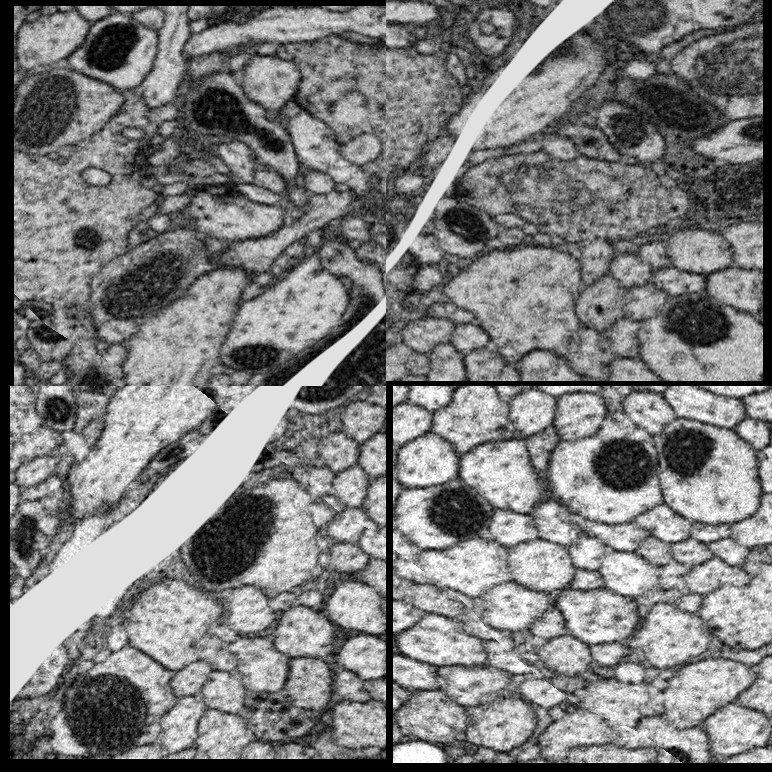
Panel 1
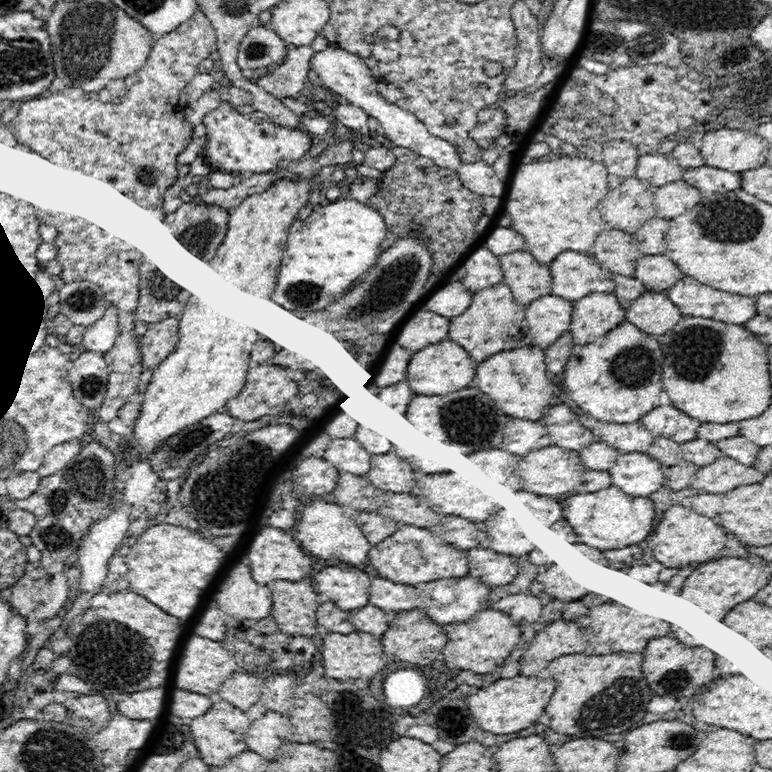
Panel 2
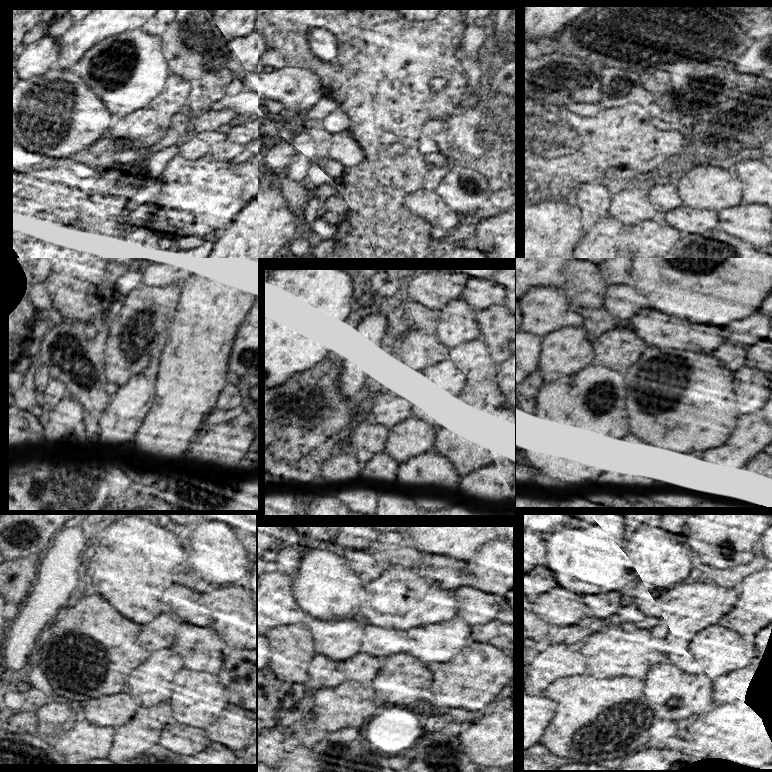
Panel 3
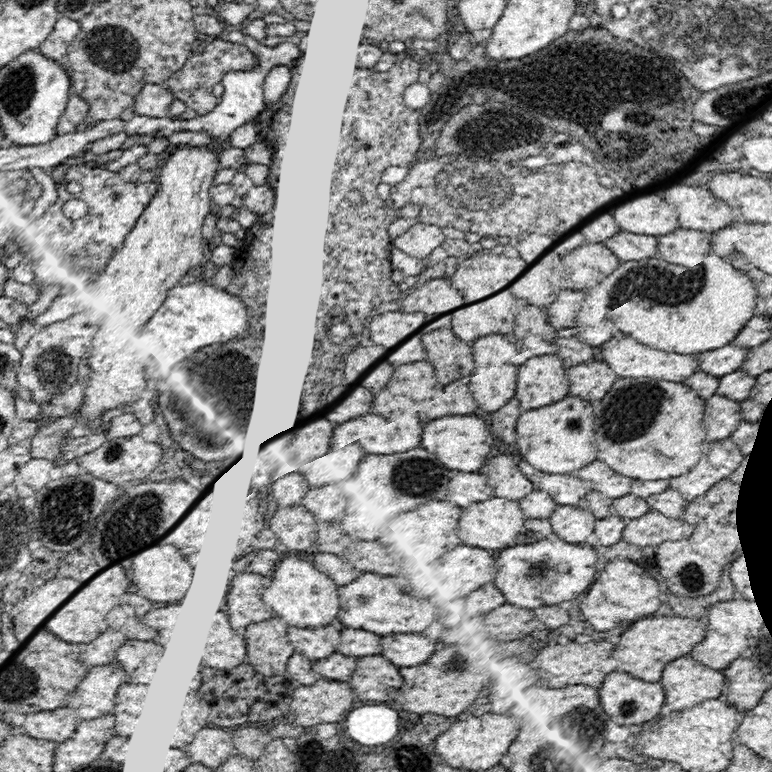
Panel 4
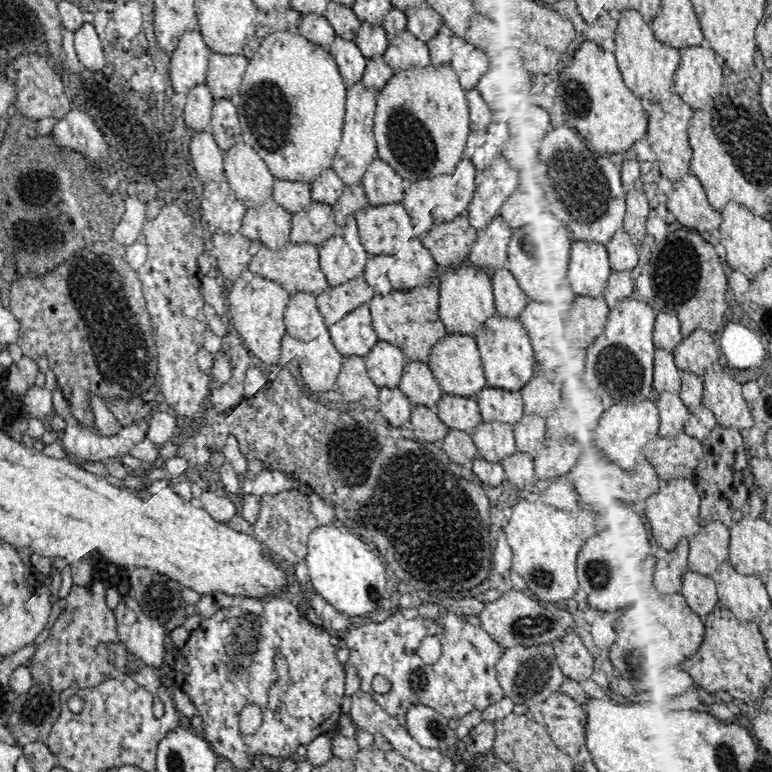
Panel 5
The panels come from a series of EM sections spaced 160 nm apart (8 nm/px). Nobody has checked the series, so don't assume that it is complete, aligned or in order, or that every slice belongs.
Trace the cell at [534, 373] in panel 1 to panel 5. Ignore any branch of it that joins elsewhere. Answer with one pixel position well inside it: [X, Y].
[341, 257]

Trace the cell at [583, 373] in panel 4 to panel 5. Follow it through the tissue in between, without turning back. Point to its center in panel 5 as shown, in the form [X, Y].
[383, 186]

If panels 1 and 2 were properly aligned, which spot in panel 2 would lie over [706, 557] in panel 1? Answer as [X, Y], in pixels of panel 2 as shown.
[714, 452]

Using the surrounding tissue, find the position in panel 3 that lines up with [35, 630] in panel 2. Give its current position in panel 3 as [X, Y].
[2, 635]

